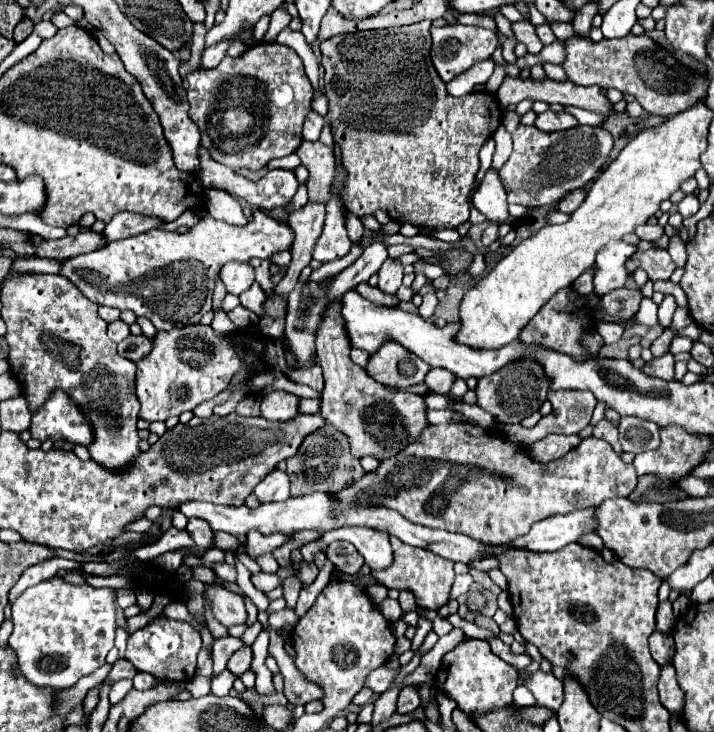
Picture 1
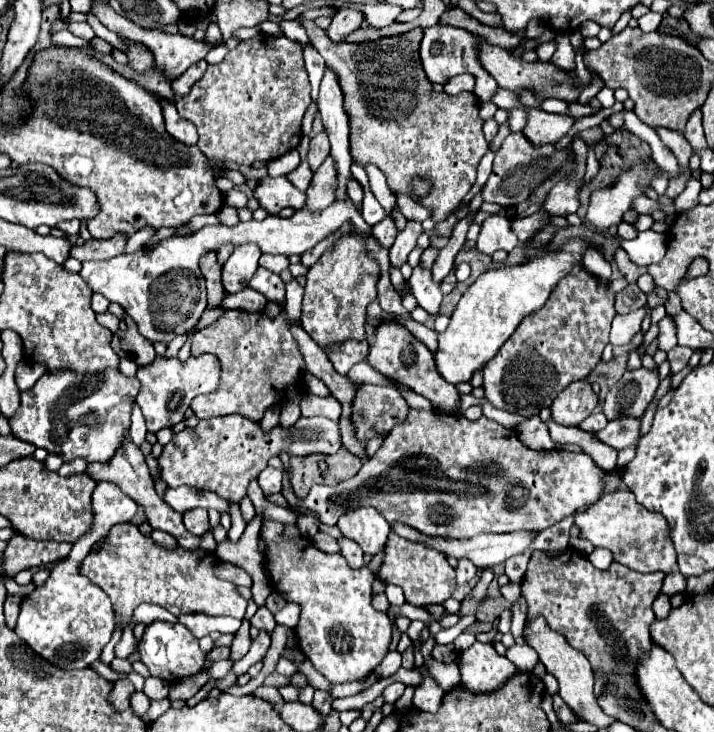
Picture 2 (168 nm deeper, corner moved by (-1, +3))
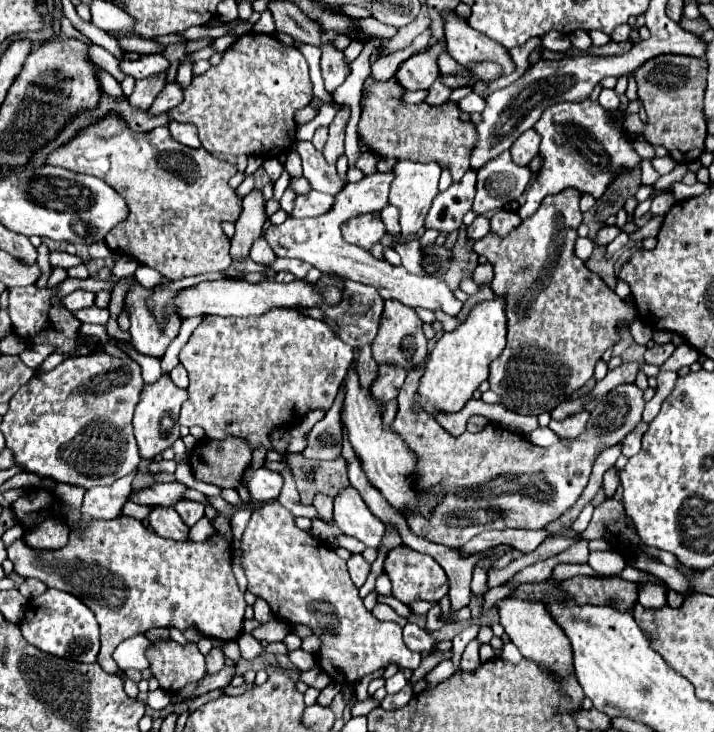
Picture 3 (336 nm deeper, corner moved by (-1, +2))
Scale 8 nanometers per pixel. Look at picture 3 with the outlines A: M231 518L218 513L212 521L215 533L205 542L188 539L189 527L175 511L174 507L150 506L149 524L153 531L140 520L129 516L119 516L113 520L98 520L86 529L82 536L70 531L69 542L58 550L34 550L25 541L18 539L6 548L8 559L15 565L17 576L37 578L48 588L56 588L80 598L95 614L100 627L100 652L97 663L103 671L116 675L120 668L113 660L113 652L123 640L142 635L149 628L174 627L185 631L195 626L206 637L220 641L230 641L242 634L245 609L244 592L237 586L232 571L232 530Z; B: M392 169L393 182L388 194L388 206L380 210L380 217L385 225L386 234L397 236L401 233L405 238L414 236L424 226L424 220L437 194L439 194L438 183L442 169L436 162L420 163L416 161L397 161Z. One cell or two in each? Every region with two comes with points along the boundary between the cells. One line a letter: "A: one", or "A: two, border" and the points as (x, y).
A: two, border (153, 531), (162, 537), (169, 537), (174, 540), (188, 539)
B: two, border (388, 204), (391, 203), (398, 210), (400, 232)

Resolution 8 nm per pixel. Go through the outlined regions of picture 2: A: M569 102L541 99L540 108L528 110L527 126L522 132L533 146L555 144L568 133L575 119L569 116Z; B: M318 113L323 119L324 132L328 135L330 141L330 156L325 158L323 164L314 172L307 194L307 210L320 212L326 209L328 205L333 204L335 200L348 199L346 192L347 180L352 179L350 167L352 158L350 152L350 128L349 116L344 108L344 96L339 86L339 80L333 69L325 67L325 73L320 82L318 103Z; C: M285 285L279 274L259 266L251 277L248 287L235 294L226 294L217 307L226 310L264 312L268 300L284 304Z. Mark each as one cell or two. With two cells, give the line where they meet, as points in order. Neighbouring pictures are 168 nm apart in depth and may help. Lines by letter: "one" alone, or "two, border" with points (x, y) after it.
A: two, border (539, 109), (554, 113), (568, 116)
B: two, border (330, 156), (334, 161), (335, 167), (335, 196), (337, 199)
C: two, border (248, 286), (257, 290), (267, 300)

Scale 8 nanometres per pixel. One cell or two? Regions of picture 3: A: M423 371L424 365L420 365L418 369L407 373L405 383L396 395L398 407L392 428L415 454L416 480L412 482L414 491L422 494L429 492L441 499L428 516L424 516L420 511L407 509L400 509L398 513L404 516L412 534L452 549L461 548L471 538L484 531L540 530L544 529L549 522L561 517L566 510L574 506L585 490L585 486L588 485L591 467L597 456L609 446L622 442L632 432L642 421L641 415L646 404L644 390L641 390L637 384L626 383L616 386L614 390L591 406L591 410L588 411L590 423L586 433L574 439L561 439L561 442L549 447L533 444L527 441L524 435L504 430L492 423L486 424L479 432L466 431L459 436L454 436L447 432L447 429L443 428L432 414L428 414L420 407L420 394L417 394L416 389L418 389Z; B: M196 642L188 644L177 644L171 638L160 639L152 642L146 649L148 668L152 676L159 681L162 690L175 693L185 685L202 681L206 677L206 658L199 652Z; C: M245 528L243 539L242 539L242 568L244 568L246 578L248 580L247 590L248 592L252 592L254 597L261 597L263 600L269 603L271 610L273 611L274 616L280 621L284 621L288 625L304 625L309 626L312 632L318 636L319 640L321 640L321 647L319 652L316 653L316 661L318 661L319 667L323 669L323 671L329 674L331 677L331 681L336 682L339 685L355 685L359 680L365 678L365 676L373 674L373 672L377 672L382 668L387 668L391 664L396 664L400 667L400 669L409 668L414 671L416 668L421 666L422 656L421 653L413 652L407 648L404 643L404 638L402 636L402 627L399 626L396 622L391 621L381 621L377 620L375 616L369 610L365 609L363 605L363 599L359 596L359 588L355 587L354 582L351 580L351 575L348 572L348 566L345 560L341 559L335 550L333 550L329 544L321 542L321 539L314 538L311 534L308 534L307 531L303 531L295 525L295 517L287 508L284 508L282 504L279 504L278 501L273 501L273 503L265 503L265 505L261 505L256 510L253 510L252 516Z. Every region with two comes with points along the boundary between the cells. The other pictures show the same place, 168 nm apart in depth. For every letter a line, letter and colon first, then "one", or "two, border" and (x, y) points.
A: one
B: one
C: one

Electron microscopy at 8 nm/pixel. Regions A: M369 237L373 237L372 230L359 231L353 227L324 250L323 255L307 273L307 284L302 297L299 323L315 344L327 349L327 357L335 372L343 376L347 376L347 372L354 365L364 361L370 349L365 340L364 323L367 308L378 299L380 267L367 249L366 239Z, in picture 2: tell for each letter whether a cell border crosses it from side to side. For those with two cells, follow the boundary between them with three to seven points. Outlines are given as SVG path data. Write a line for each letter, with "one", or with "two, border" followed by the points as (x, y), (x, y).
A: two, border (364, 340), (347, 338), (340, 343), (332, 344), (327, 349)

